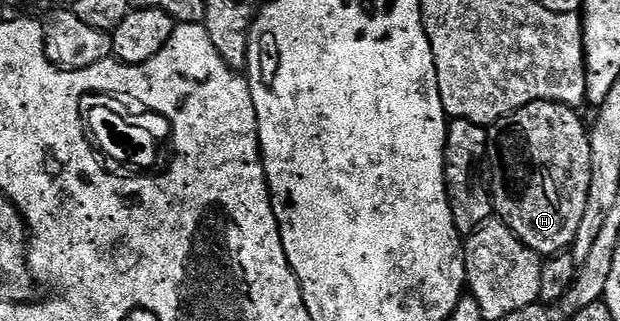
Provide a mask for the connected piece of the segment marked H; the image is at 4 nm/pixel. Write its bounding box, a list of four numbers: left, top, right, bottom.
[486,100,592,258]

